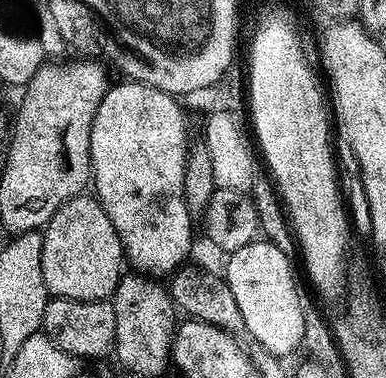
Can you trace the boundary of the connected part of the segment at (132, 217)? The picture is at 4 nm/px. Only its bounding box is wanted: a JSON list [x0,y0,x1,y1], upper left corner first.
[90,82,193,278]

